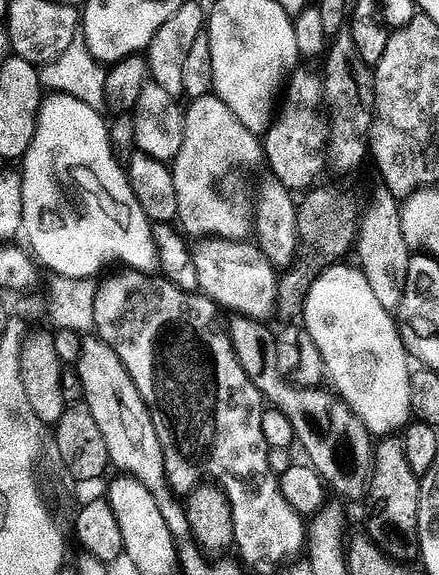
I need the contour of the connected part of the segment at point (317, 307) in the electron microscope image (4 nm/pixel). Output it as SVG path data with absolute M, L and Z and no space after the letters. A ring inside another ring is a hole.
M348 263L335 264L330 269L325 269L323 274L312 284L312 289L305 299L303 309L302 324L305 326L307 333L311 336L311 341L317 347L317 351L321 351L321 359L325 359L325 367L327 368L327 377L332 381L334 392L347 404L352 414L368 429L371 433L376 433L376 438L386 439L392 435L398 434L400 431L406 430L407 426L412 424L413 414L411 411L411 375L412 366L407 366L409 362L409 354L403 345L403 338L399 336L399 327L396 318L385 307L381 307L381 302L377 300L377 295L373 295L373 287L369 287L369 279L365 279L362 269L354 264Z

